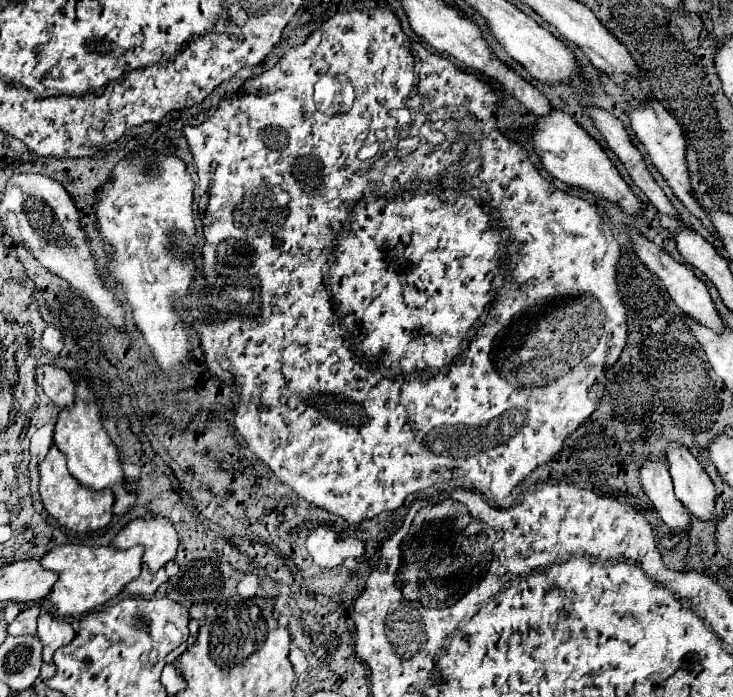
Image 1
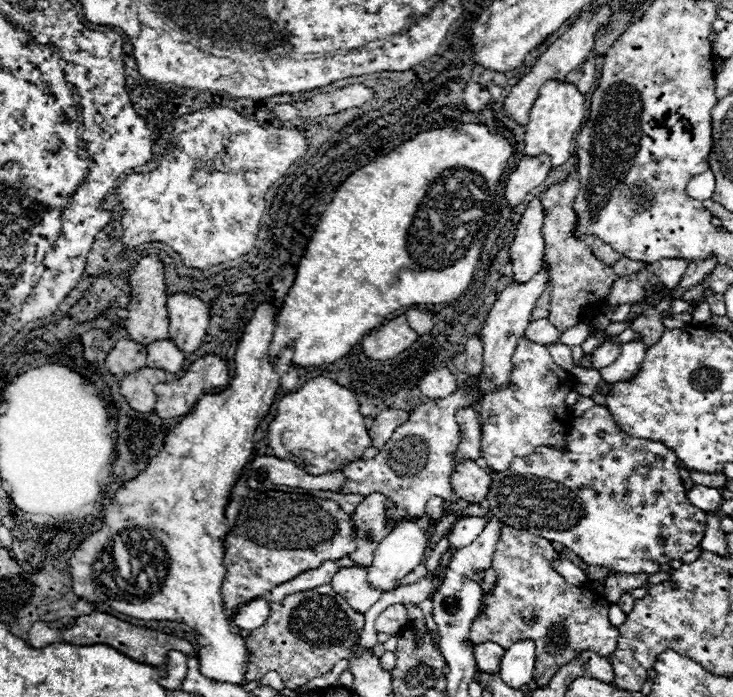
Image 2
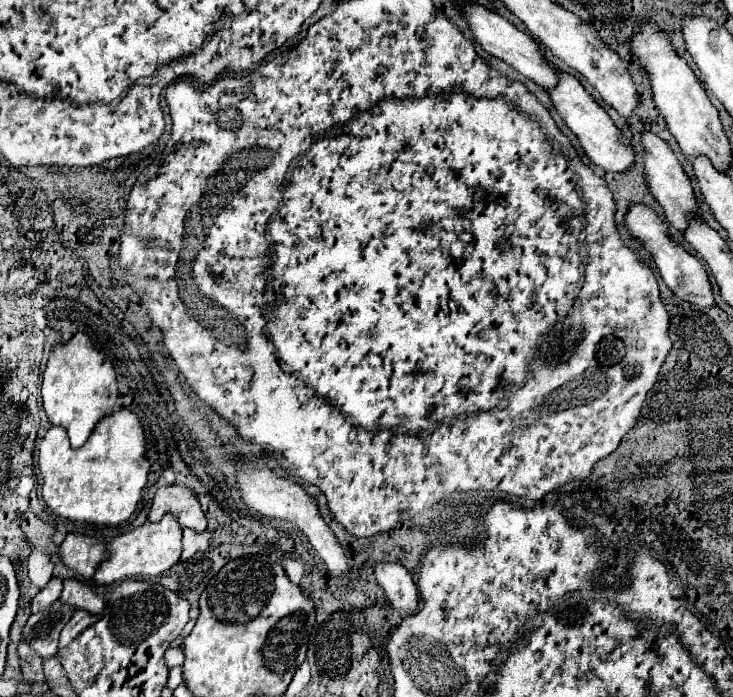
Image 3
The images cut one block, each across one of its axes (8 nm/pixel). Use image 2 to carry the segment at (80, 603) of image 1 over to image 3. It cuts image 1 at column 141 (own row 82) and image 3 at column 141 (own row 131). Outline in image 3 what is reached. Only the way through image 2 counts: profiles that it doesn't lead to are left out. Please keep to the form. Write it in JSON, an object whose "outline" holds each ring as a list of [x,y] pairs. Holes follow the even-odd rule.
{"outline":[[[166,514],[156,524],[146,522],[140,528],[120,534],[106,544],[108,558],[96,568],[94,582],[98,586],[104,586],[104,584],[118,582],[118,580],[144,580],[150,576],[160,576],[162,572],[166,572],[170,566],[174,566],[178,562],[180,552],[182,552],[180,540],[182,540],[180,524],[170,514]]]}

